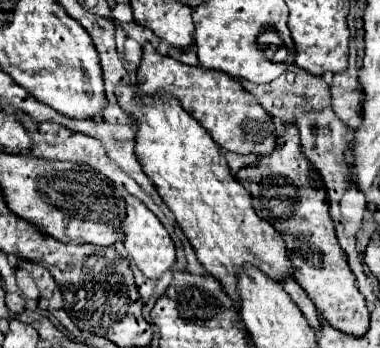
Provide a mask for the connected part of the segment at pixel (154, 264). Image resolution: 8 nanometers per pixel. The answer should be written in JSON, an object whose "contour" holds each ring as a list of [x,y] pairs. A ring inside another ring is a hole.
{"contour":[[[125,196],[127,204],[127,216],[121,224],[125,232],[125,248],[131,256],[131,260],[137,264],[137,268],[151,280],[161,278],[163,272],[167,272],[175,264],[175,244],[169,236],[169,232],[163,228],[159,218],[135,196]]]}

